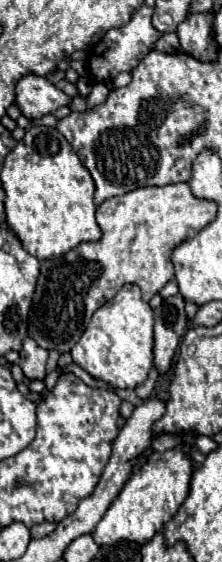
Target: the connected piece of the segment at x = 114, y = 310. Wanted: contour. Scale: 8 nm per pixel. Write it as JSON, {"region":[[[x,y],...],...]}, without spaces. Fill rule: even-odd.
{"region":[[[124,285],[114,299],[106,301],[92,317],[80,341],[72,347],[72,359],[92,377],[98,377],[118,389],[134,389],[142,385],[154,365],[154,313],[152,307],[142,301],[138,285]]]}

